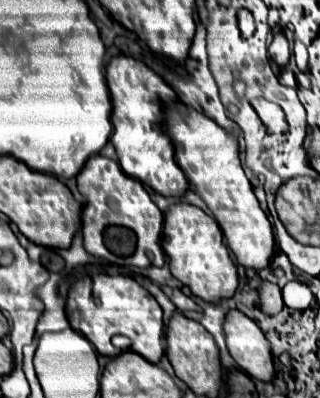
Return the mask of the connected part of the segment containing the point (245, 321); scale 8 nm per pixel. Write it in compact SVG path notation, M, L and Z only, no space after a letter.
M238 308L228 310L224 318L226 346L240 368L258 380L274 378L274 364L270 354L270 344L266 342L262 330Z

